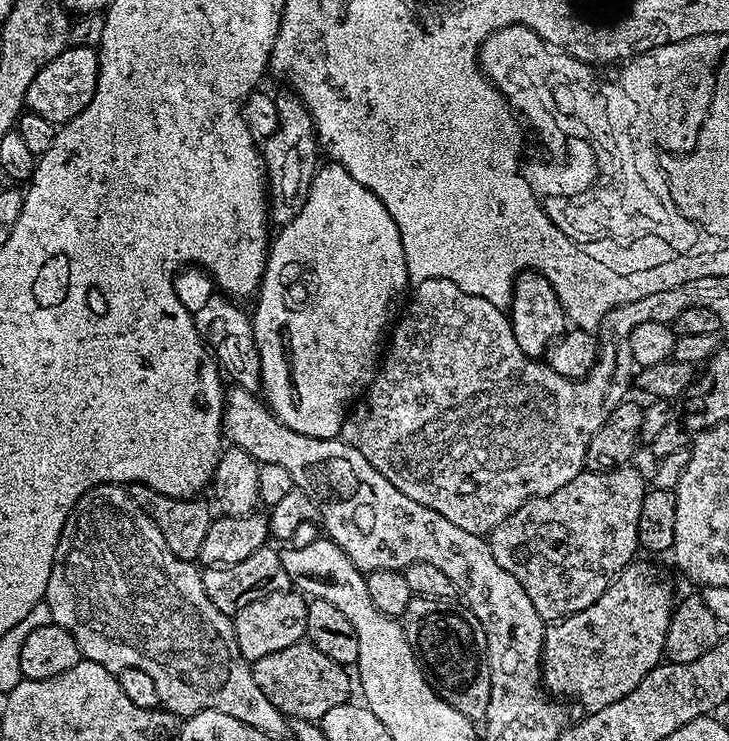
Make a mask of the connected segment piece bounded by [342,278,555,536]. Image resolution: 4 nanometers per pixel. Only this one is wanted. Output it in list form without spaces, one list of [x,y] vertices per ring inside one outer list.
[[[430,278],[415,285],[414,291],[416,293],[408,304],[408,313],[401,318],[396,329],[391,329],[392,345],[389,348],[387,345],[383,353],[382,363],[375,380],[368,387],[366,398],[361,399],[351,409],[350,415],[342,425],[342,436],[351,448],[356,448],[363,454],[366,462],[370,462],[370,466],[374,466],[378,474],[382,474],[390,483],[398,486],[398,490],[402,490],[406,498],[442,514],[442,518],[454,522],[454,526],[462,526],[462,530],[470,534],[484,536],[491,533],[492,525],[495,524],[492,516],[496,516],[496,512],[504,508],[508,492],[512,492],[512,488],[516,488],[516,484],[524,482],[524,476],[528,476],[528,464],[524,464],[524,456],[528,456],[528,408],[536,408],[536,404],[532,404],[532,380],[544,380],[544,376],[552,376],[555,370],[549,368],[547,363],[523,352],[521,346],[518,346],[518,339],[514,336],[505,309],[486,302],[486,298],[466,294],[466,290],[454,286],[453,280],[442,278]]]

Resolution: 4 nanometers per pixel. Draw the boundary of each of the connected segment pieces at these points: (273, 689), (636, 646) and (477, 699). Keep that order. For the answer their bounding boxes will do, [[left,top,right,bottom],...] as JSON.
[[251,642,354,722],[542,558,674,710],[402,596,490,722]]

